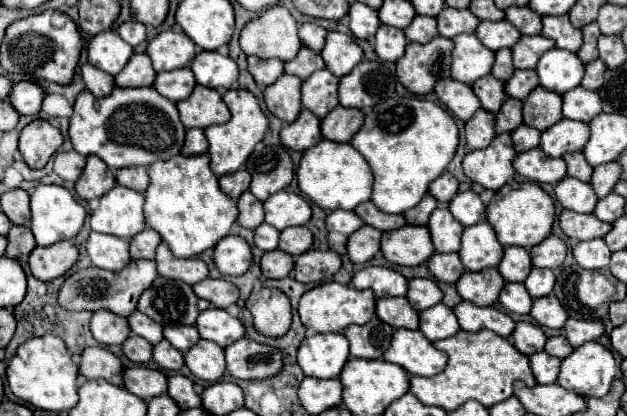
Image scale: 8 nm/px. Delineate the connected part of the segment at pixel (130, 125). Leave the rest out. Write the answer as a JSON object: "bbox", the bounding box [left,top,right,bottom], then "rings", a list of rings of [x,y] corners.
{"bbox":[69,87,185,169],"rings":[[[115,87],[111,95],[97,99],[89,91],[81,91],[75,105],[73,115],[69,121],[69,139],[73,149],[81,155],[97,155],[109,165],[109,169],[123,169],[133,165],[151,165],[159,159],[171,159],[179,155],[185,139],[185,127],[179,121],[179,113],[173,101],[161,97],[153,87],[139,87],[139,89],[121,89]]]}

